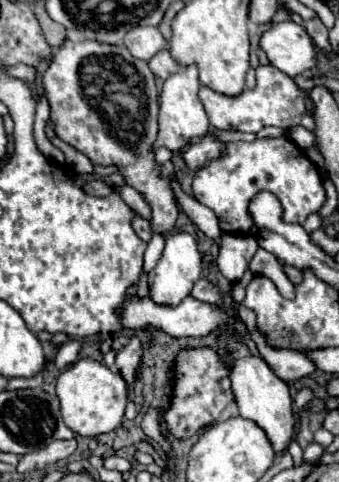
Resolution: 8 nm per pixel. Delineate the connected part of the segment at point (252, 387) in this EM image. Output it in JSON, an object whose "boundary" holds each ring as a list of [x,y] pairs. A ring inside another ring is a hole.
{"boundary":[[[234,334],[220,336],[220,340],[224,342],[228,350],[232,350],[232,356],[234,356],[230,380],[232,380],[232,390],[234,390],[240,416],[256,422],[266,432],[274,452],[282,456],[288,450],[288,444],[292,442],[296,432],[296,416],[292,412],[292,398],[290,398],[288,384],[280,380],[262,358],[252,356],[244,344],[238,344],[234,340]]]}

